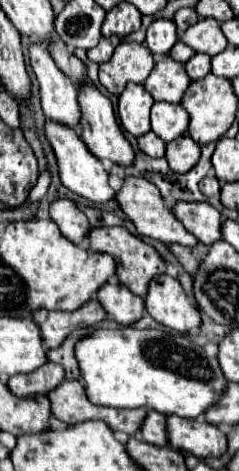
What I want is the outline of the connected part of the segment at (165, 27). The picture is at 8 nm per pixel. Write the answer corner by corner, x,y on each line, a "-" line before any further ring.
156,19
146,31
146,45
154,55
166,55
176,41
176,25
170,19

